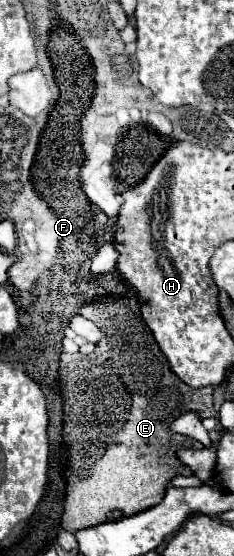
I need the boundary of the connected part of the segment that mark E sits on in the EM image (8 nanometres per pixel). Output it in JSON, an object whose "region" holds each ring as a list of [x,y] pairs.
{"region":[[[117,271],[99,275],[91,273],[87,281],[87,303],[81,307],[81,313],[70,320],[64,333],[62,351],[55,351],[57,347],[39,345],[39,367],[27,367],[27,373],[39,381],[47,401],[63,401],[63,439],[67,445],[69,469],[61,527],[75,533],[77,529],[135,515],[161,503],[173,477],[191,475],[191,469],[177,459],[177,449],[203,447],[195,439],[183,437],[179,433],[169,433],[169,421],[175,421],[185,411],[195,411],[201,419],[217,417],[217,413],[211,401],[213,387],[193,389],[181,383],[179,377],[171,371],[151,329],[141,317],[137,291],[129,287],[129,283],[123,281]]]}

